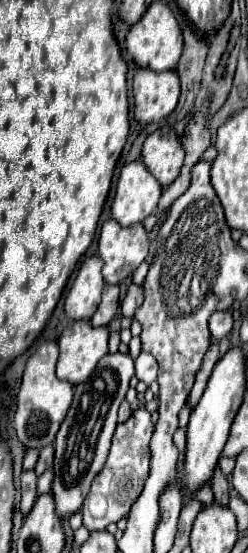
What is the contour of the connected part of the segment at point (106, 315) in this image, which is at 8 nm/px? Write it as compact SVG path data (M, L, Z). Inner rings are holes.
M105 285L103 287L103 301L101 301L101 305L97 307L97 311L93 315L91 325L93 327L109 325L109 321L113 319L117 307L119 307L119 287L117 285Z

